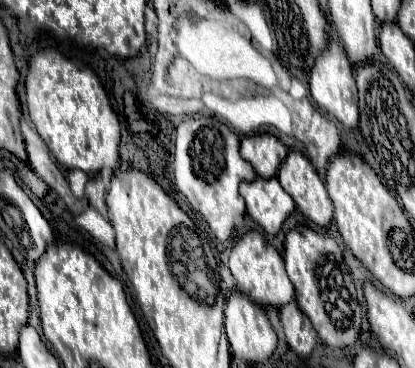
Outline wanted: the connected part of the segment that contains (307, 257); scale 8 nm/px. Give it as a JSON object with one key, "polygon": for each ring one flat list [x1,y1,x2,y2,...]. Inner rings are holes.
{"polygon":[[300,224,288,232,284,248,286,272,296,288,298,308,310,318,322,344,332,348,352,346,360,332,362,308,358,304,356,288,342,260,338,244,330,236,322,236,312,228]]}

